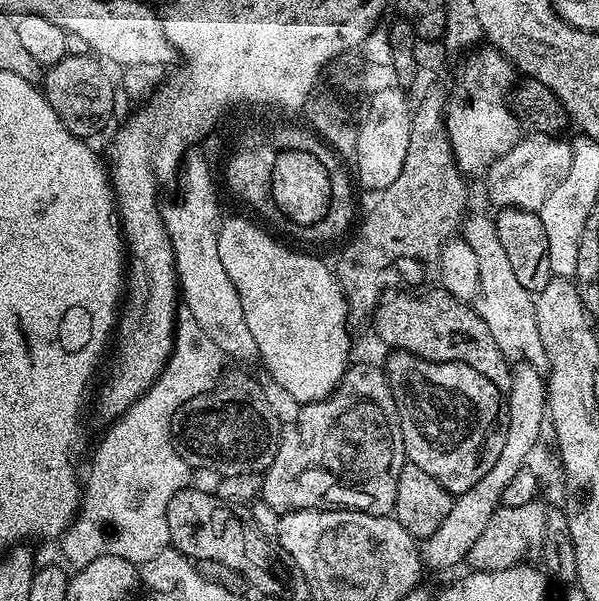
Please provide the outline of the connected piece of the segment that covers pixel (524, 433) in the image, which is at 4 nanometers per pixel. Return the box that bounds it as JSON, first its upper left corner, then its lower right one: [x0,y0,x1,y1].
[420,361,548,571]

